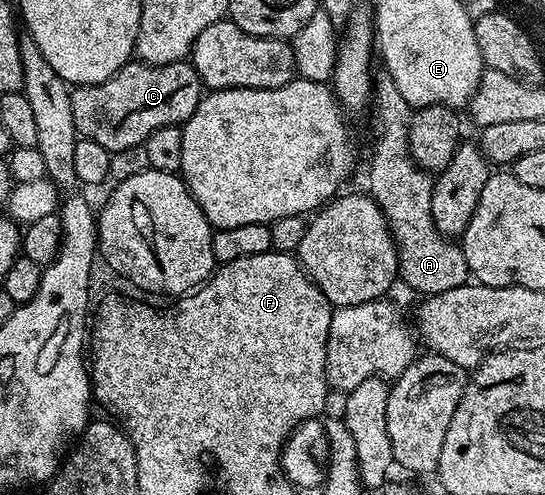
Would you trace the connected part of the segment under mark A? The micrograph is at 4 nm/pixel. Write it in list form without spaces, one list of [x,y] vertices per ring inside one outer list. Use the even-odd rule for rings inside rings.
[[[386,73],[375,76],[374,99],[375,102],[376,99],[380,102],[380,124],[376,127],[376,152],[372,155],[372,168],[368,171],[368,183],[372,186],[370,194],[382,209],[392,234],[392,240],[396,242],[396,252],[400,262],[399,278],[402,283],[404,279],[406,286],[413,287],[416,291],[424,291],[420,293],[435,293],[463,287],[470,279],[463,246],[438,233],[430,213],[433,176],[427,171],[420,170],[415,161],[408,156],[408,121],[412,117],[413,108],[409,107],[402,93],[398,93],[398,85],[394,85],[394,81]]]

